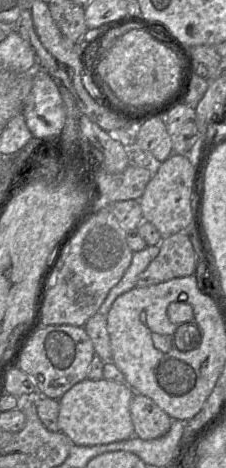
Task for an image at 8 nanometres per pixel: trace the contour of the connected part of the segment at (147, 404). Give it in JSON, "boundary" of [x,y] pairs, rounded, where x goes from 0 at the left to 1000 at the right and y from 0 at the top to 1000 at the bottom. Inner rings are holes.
{"boundary":[[[593,840],[575,861],[575,887],[593,929],[664,940],[730,929],[757,910],[757,891],[668,850]]]}

